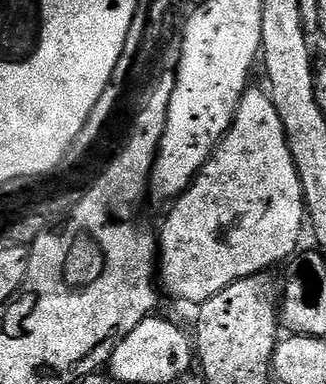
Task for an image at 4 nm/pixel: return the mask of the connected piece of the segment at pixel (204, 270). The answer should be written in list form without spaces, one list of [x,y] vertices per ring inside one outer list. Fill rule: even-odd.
[[[255,85],[246,88],[241,96],[239,107],[233,116],[232,127],[224,135],[224,139],[217,145],[215,152],[209,157],[207,163],[198,173],[197,178],[192,181],[189,188],[172,202],[169,214],[165,217],[165,222],[159,228],[159,285],[173,297],[178,297],[181,301],[194,301],[200,303],[211,299],[223,291],[224,287],[237,282],[241,278],[247,278],[251,274],[266,272],[271,266],[282,261],[286,262],[296,254],[297,240],[301,232],[301,227],[306,222],[307,214],[305,211],[305,196],[302,194],[302,183],[295,169],[294,157],[289,151],[289,144],[286,141],[286,133],[283,131],[282,120],[279,119],[278,111],[274,103],[269,98],[268,92],[264,88],[257,88]]]

